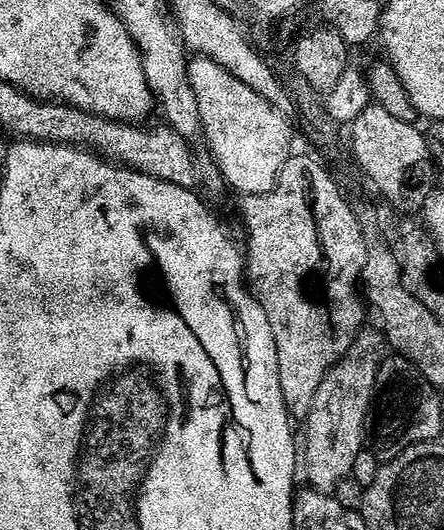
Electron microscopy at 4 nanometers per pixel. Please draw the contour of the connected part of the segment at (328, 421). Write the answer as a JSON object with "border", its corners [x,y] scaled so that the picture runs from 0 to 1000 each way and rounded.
{"border":[[[820,619],[802,632],[800,645],[775,660],[766,681],[736,702],[723,730],[714,730],[705,768],[696,768],[696,783],[687,789],[698,921],[752,926],[768,904],[791,898],[795,866],[804,866],[822,843],[827,783],[836,777],[836,747],[845,743],[845,717],[854,713],[854,687],[865,672],[865,630],[851,619]]]}

